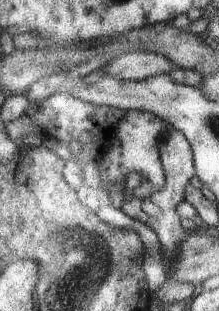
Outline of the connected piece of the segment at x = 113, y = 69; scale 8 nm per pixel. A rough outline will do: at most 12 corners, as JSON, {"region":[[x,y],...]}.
{"region":[[143,50],[114,58],[103,72],[142,81],[177,69],[168,56]]}

